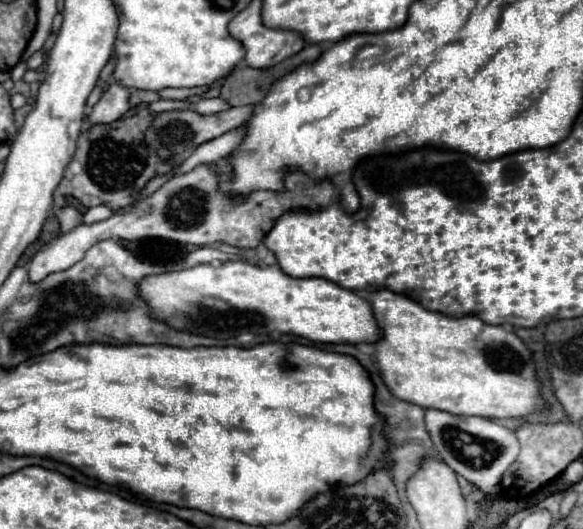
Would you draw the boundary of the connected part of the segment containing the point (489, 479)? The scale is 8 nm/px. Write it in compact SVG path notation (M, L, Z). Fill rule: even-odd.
M436 409L426 411L426 425L432 435L432 443L452 471L490 497L502 493L502 475L520 453L520 443L512 429L484 417L462 417Z

